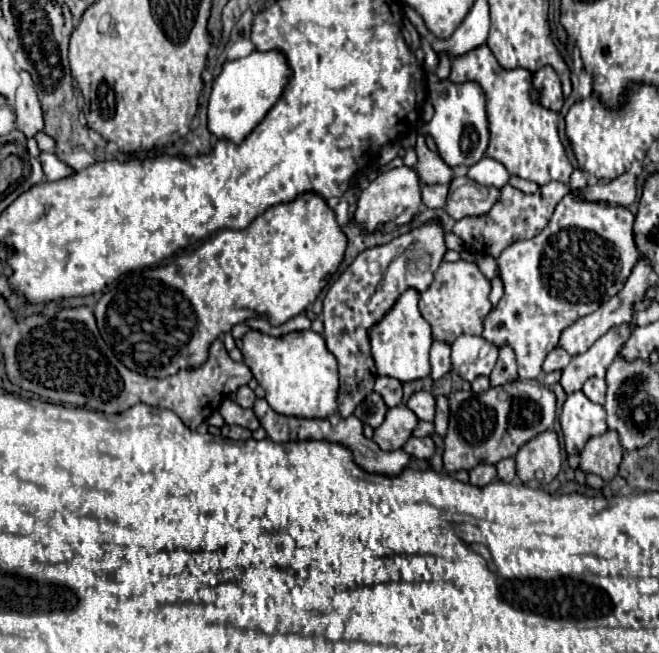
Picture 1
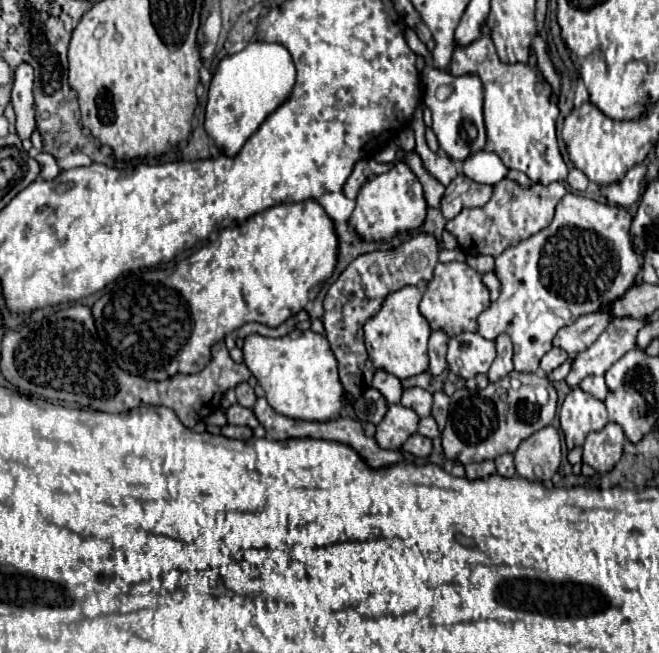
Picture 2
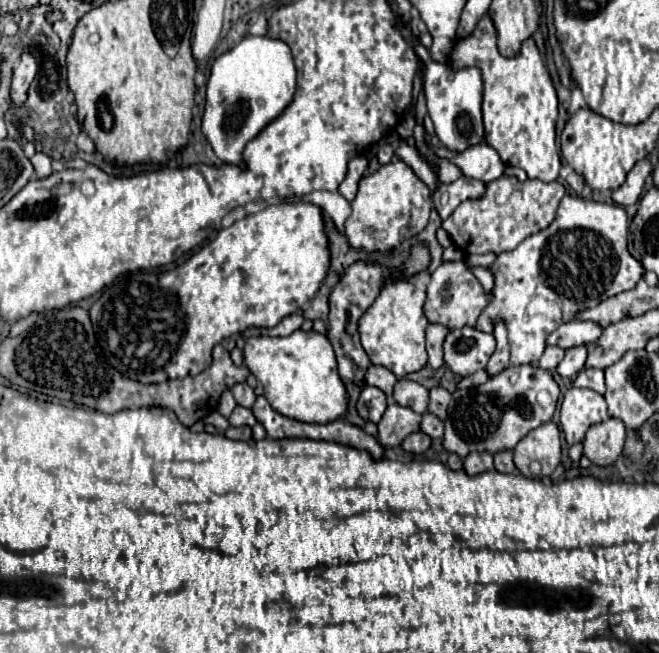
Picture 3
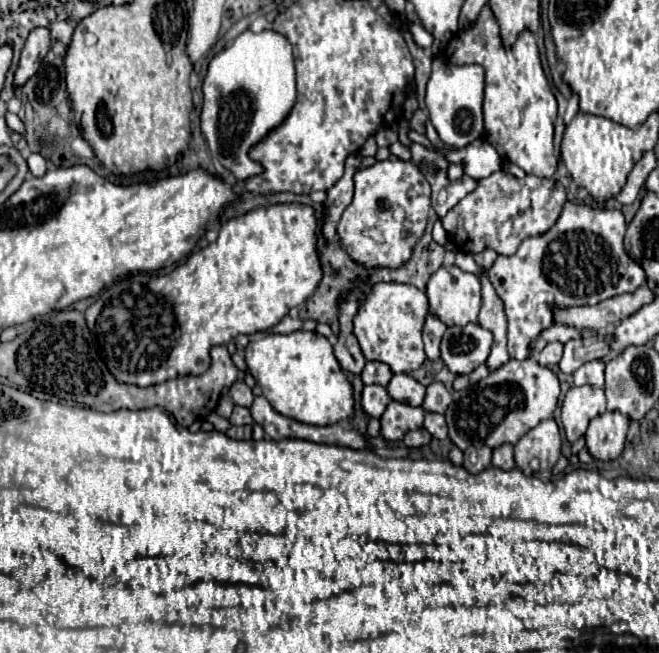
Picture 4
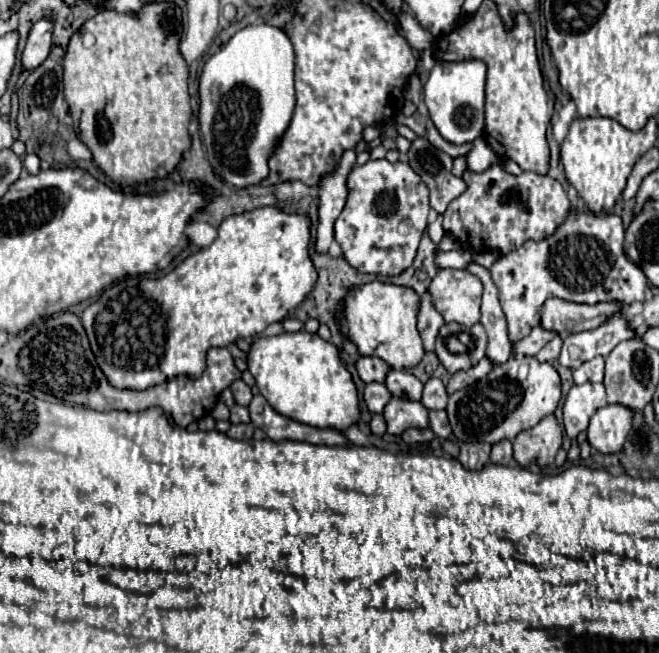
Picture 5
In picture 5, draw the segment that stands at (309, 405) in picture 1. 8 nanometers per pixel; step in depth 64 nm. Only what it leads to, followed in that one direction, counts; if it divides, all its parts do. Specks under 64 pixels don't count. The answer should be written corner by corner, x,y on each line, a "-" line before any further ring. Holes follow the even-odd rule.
306,330
258,338
248,352
248,370
256,378
260,394
280,412
314,428
336,428
344,432
360,420
358,392
350,372
340,360
340,350

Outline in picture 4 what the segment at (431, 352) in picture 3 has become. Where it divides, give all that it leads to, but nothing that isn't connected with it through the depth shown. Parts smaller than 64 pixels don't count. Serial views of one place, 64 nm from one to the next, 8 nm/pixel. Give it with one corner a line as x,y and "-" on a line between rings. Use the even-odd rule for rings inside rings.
428,312
426,320
424,320
422,334
424,334
424,350
430,360
440,358
440,340
442,340
444,330
446,330
446,324
436,314

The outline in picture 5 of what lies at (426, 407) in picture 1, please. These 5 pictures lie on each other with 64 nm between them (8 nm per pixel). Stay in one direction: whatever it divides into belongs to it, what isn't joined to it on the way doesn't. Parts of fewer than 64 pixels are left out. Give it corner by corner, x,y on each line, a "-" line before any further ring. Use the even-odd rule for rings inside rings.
390,368
388,376
386,376
386,388
398,398
420,400
420,396
422,396
422,382
414,374
404,372
404,370

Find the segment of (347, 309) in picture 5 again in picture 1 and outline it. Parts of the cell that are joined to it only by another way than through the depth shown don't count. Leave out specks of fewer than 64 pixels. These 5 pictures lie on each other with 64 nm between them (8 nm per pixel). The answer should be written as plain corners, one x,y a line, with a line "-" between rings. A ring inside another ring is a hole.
408,288
406,292
400,294
396,304
384,314
384,318
368,330
372,358
378,374
382,376
392,376
400,382
410,382
410,380
430,376
428,352
432,344
432,332
430,332
430,324
418,312
418,298
420,298
420,292
416,292
414,288

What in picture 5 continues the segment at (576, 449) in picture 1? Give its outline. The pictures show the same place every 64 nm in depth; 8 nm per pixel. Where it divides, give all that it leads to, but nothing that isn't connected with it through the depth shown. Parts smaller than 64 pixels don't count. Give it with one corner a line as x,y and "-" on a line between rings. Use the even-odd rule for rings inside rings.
588,382
588,384
574,384
564,402
564,428
566,434
574,440
580,432
588,428
590,416
606,406
606,392
602,382

